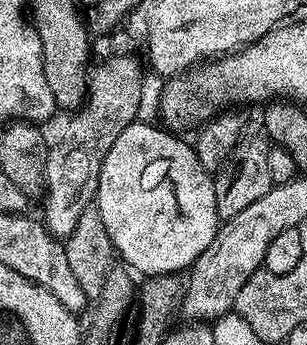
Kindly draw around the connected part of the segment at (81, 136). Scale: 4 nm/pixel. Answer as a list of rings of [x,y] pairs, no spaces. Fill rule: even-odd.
[[[112,57],[91,70],[88,95],[83,105],[71,114],[60,138],[51,142],[45,157],[45,183],[42,201],[45,228],[56,239],[67,239],[78,223],[78,215],[95,198],[96,184],[114,139],[140,117],[140,100],[146,81],[140,78],[140,65],[132,57]]]

